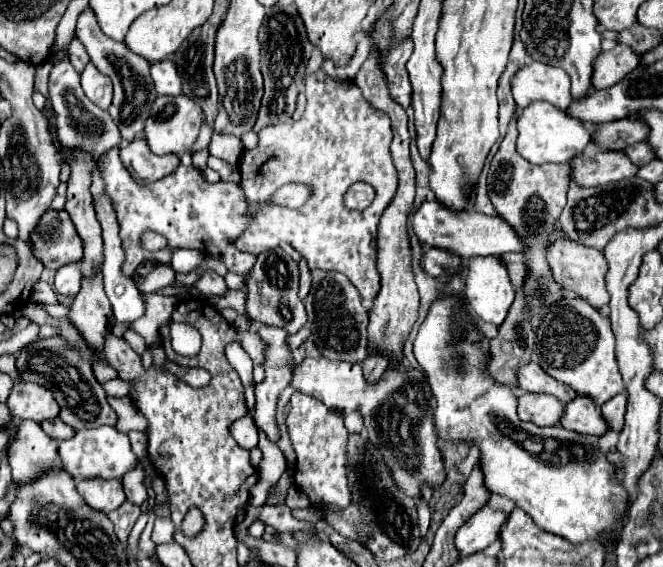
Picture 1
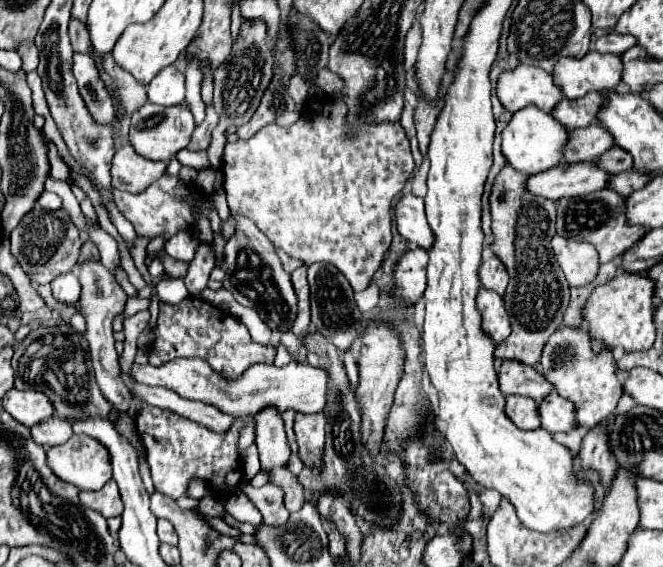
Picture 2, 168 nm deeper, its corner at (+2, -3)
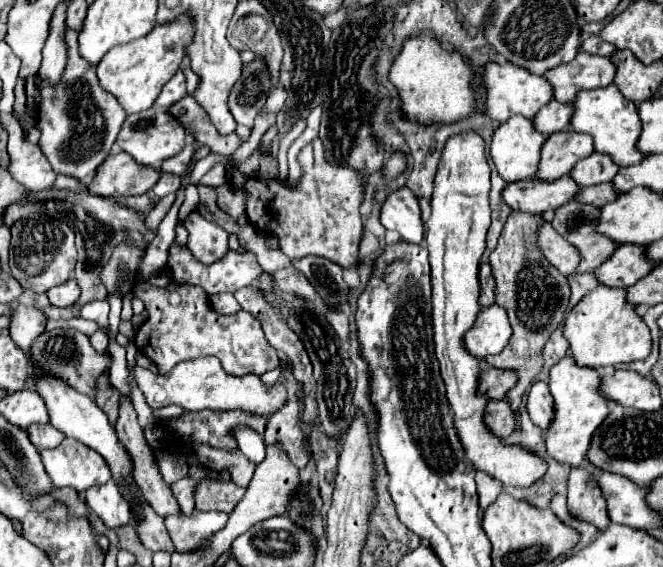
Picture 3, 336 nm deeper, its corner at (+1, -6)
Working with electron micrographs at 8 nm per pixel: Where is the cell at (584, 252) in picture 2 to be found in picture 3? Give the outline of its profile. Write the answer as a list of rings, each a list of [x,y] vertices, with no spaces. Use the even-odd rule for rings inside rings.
[[[549,220],[543,222],[541,236],[539,236],[539,244],[541,244],[545,256],[549,258],[549,262],[555,264],[555,268],[557,268],[563,276],[571,276],[571,274],[577,270],[577,266],[579,266],[579,262],[581,262],[579,250],[577,250],[573,244],[569,244],[563,236],[559,236],[559,234],[553,230],[553,226],[551,226]]]

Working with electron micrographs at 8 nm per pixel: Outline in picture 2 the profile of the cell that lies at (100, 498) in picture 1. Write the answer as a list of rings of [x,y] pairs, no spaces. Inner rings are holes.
[[[110,479],[98,491],[80,491],[80,501],[82,501],[84,507],[100,511],[106,519],[120,517],[122,509],[124,509],[120,493],[118,493],[118,485],[116,485],[114,479]]]

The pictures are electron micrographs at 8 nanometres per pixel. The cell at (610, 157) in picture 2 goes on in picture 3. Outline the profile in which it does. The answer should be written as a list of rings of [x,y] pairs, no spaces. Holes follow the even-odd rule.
[[[593,152],[585,160],[577,162],[569,174],[577,184],[587,188],[587,186],[595,186],[601,182],[611,182],[617,172],[619,172],[619,166],[613,162],[611,156]]]

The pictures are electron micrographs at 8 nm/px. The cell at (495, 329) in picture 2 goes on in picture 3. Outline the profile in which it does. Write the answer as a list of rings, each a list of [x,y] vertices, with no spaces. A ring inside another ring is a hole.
[[[493,304],[489,308],[483,308],[477,316],[475,326],[471,332],[467,332],[465,346],[473,356],[487,358],[491,354],[499,354],[511,338],[511,326],[507,320],[507,312]]]

